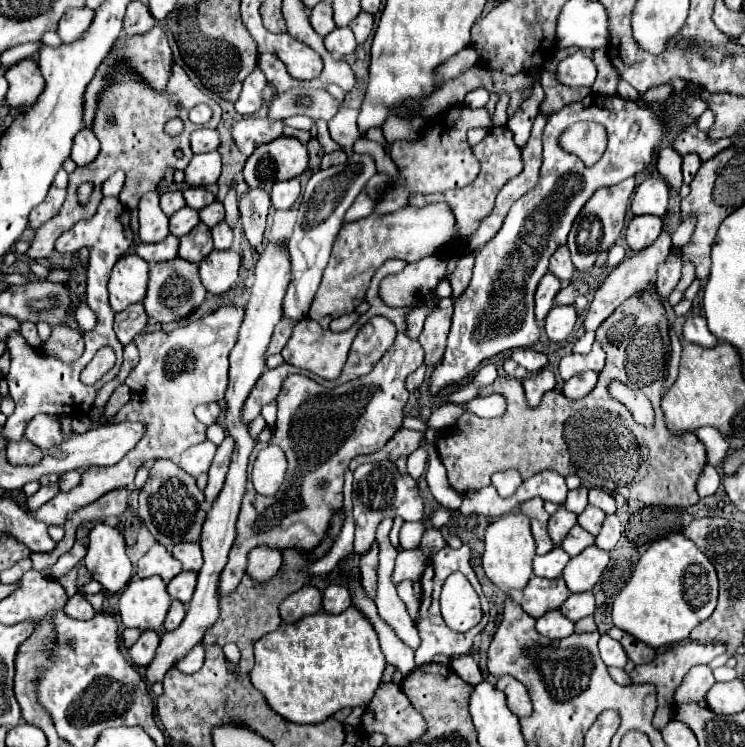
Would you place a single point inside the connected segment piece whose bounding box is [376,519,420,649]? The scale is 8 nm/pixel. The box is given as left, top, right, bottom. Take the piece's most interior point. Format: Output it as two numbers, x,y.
390,607

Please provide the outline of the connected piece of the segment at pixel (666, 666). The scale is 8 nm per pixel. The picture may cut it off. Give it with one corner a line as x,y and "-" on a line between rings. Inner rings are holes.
680,643
676,645
674,649
662,653
662,655
656,655
654,661
646,663
646,665
638,665
632,669
630,673
630,679
632,683
654,683
658,687
658,709
654,714
654,727
660,731
664,729
676,715
676,703
674,703
674,691
676,687
682,683
684,675
694,667
694,665
708,665
714,657
722,655
726,651
726,647
722,643

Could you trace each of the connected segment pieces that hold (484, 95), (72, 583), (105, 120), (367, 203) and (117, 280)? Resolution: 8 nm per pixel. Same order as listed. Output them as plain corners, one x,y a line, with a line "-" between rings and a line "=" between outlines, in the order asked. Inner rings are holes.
476,89
474,91
471,91
470,93
467,93
464,103
466,106
470,108
480,108
485,107
485,105
488,102
490,93
486,91
486,89
=
80,561
80,563
78,563
78,565
76,565
72,571
70,571
70,573
66,573
66,577
60,577
60,579
56,579
56,581
58,581
58,583
64,587
64,591
66,591
66,595
68,595
68,597
72,597
72,595
78,591
76,577
78,577
78,569
80,569
82,565
84,565
84,563
=
174,65
174,69
172,69
170,81
168,81
168,93
158,93
158,91
150,89
146,83
142,83
140,77
136,77
134,73
130,73
126,69
118,69
116,75
112,77
112,83
104,89
104,93
98,101
98,109
96,109
96,119
94,119
92,131
100,139
102,149
92,163
88,163
84,167
76,167
76,171
70,175
68,197
64,201
64,207
60,209
60,213
54,219
50,219
48,223
44,223
38,229
34,243
28,249
28,257
32,257
32,259
48,257
54,251
56,239
64,231
72,229
82,219
90,219
98,209
98,201
102,201
102,183
114,171
122,169
126,173
126,183
122,187
120,199
122,199
122,205
126,205
128,209
134,209
134,207
138,207
138,201
142,199
144,193
158,187
158,183
162,181
164,171
168,167
184,169
194,155
190,149
190,133
194,129
198,129
198,125
194,125
188,119
188,111
198,103
206,103
206,97
208,95
204,95
188,79
188,75
184,73
184,69
180,65
-
174,117
180,117
184,121
184,133
180,137
168,137
164,133
164,123
-
176,149
182,149
182,153
184,153
180,159
174,155
-
84,181
94,183
94,193
92,193
88,207
80,207
80,203
76,199
76,189
=
360,193
360,197
354,201
354,205
346,211
344,223
350,223
350,221
358,221
358,219
368,217
368,215
374,211
374,205
376,205
376,203
374,203
366,193
=
128,253
118,259
108,283
110,305
114,311
124,311
126,307
144,299
148,285
148,269
150,265
142,261
142,257
138,257
136,253

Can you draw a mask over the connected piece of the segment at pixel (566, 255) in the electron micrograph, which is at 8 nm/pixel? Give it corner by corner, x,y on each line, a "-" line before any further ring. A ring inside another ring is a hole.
560,245
558,251
552,253
550,257
550,271
560,279
560,281
570,281
574,275
574,265
570,261
570,251
566,249
566,245

